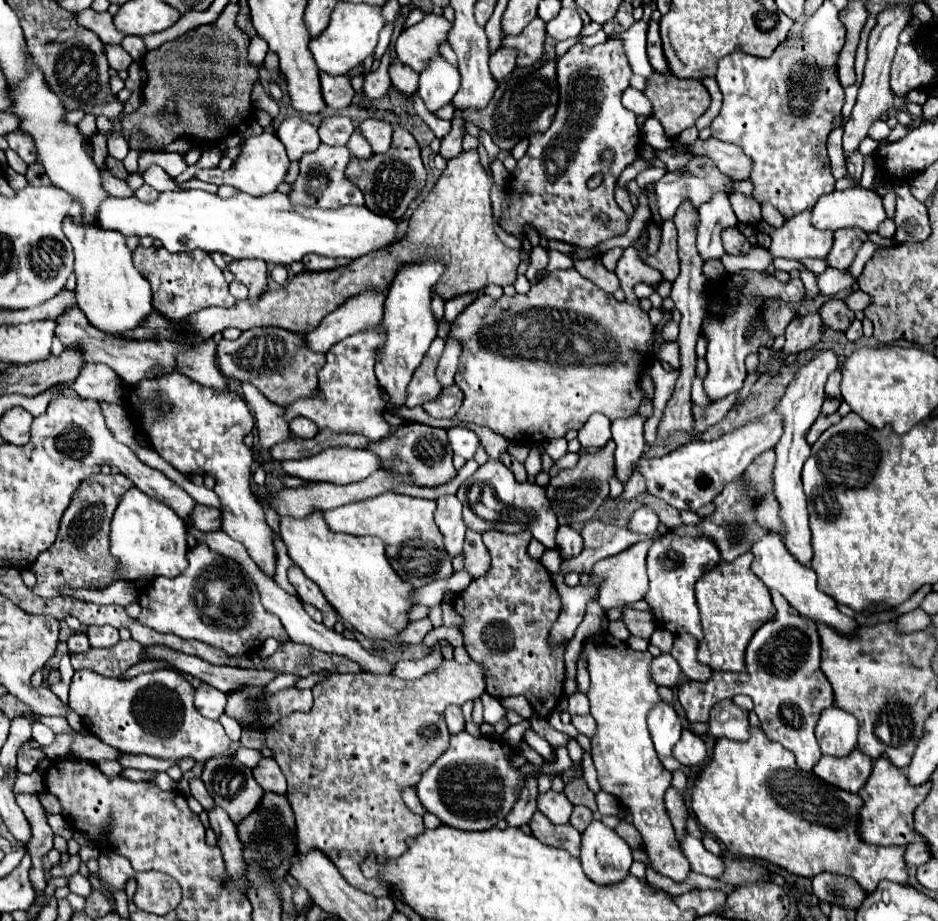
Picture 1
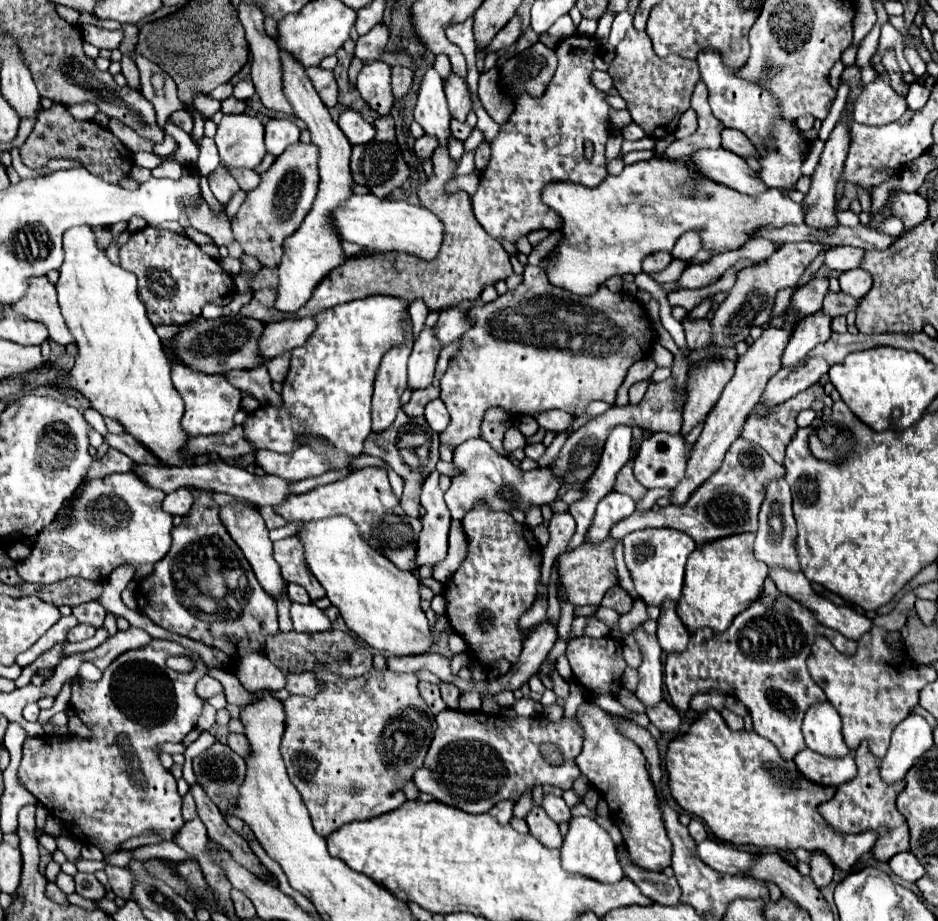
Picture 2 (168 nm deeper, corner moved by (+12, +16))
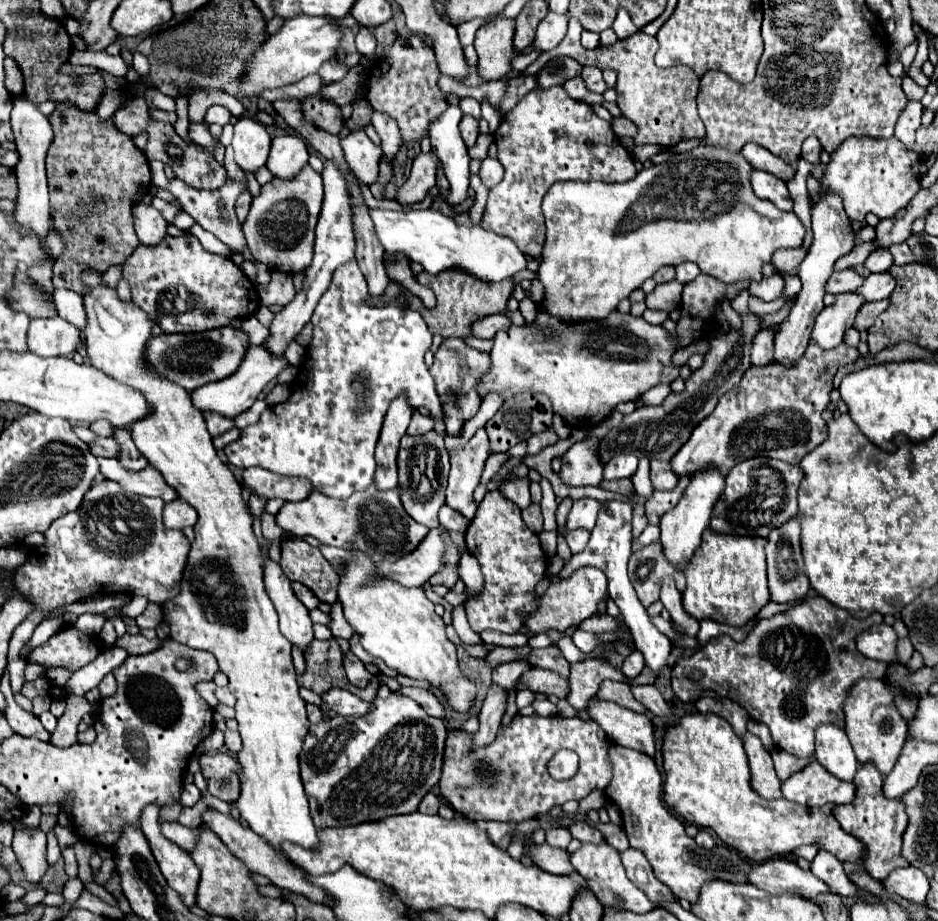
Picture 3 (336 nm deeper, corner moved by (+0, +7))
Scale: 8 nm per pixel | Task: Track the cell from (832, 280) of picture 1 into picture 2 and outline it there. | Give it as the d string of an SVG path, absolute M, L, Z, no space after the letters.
M836 246L826 252L826 266L830 270L846 272L852 268L860 268L860 262L864 258L864 250L852 248L852 246Z

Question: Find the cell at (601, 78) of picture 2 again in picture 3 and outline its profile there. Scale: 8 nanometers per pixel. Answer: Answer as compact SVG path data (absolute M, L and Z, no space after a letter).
M584 67L582 69L582 79L584 79L586 87L594 93L604 93L608 89L604 79L602 79L602 71L596 69L596 67Z

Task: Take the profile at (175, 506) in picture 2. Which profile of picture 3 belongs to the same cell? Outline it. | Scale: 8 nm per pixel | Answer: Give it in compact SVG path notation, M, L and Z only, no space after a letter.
M172 501L164 507L164 525L168 529L184 529L188 525L194 525L198 521L198 513L196 509L192 509L192 505L188 505L186 501Z

